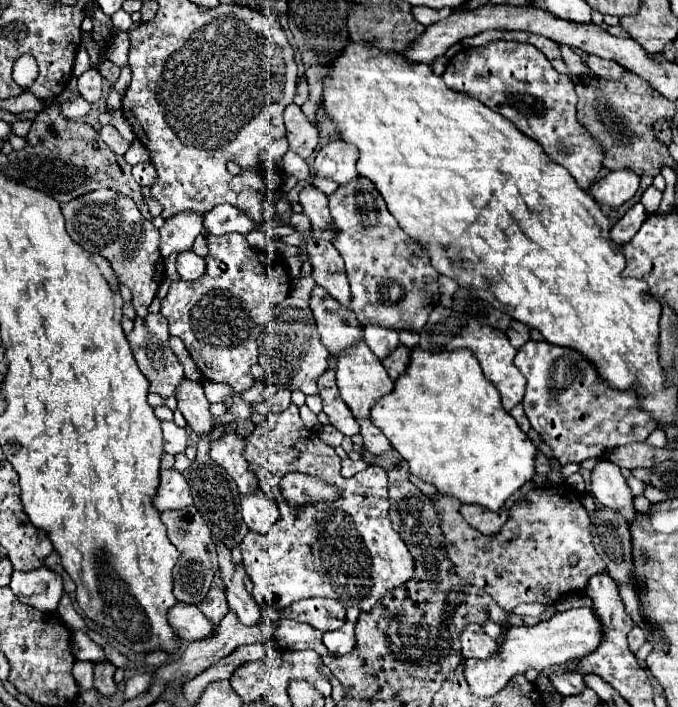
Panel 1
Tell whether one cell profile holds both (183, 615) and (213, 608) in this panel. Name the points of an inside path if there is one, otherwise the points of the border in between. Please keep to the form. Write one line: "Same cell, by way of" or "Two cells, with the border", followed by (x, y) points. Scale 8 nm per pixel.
Two cells, with the border (198, 606), (204, 613), (204, 616), (217, 627)

